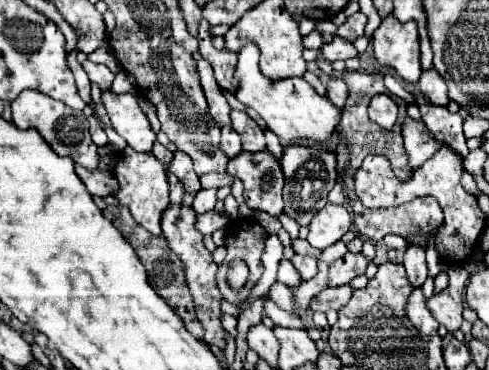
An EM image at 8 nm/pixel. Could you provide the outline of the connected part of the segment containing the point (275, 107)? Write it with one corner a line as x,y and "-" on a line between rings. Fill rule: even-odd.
245,44
239,52
235,78
239,82
235,98
245,106
253,108
283,142
297,142
297,140
315,140
325,142
335,126
339,124
341,112
333,108
327,96
319,96
311,84
303,78
283,78
271,80
259,70
259,48
255,44

